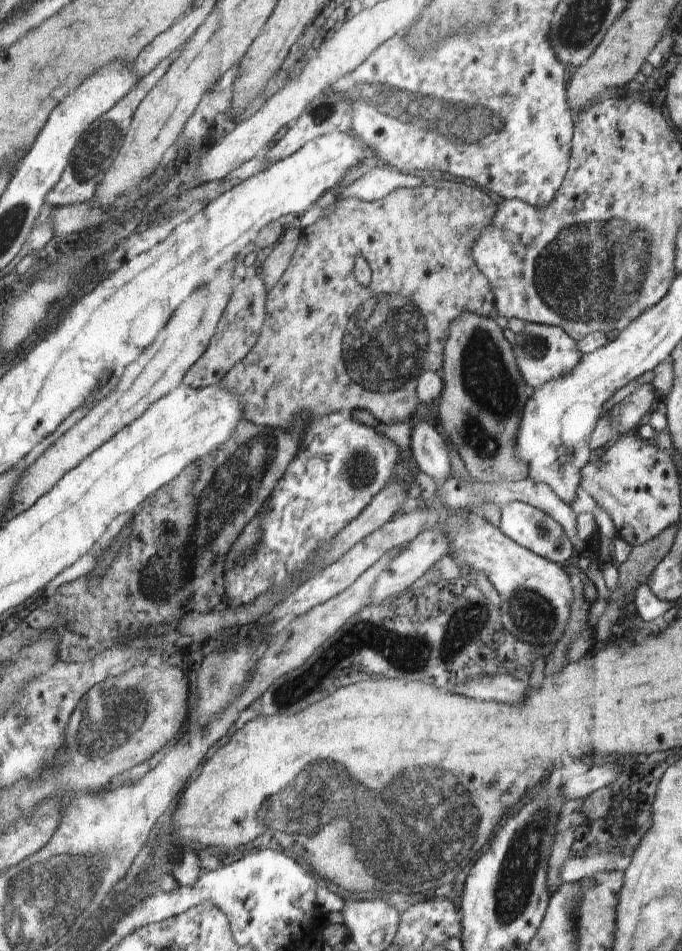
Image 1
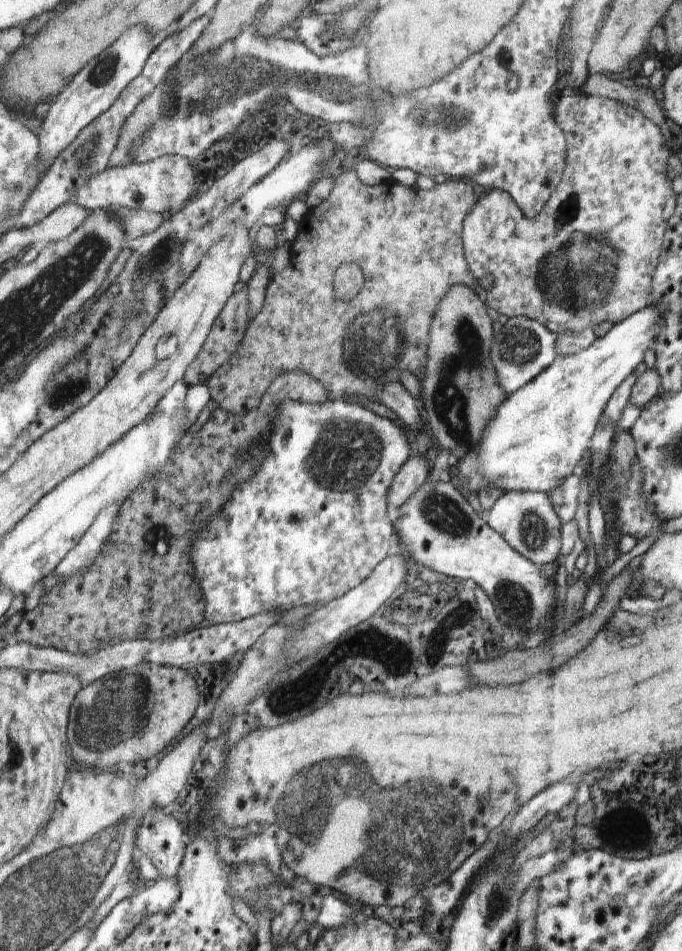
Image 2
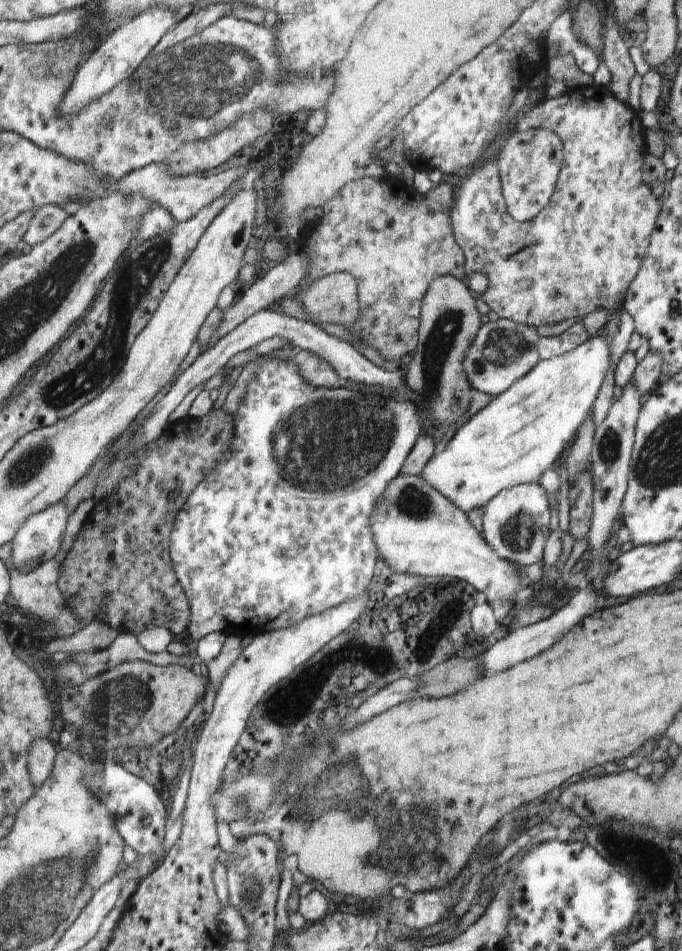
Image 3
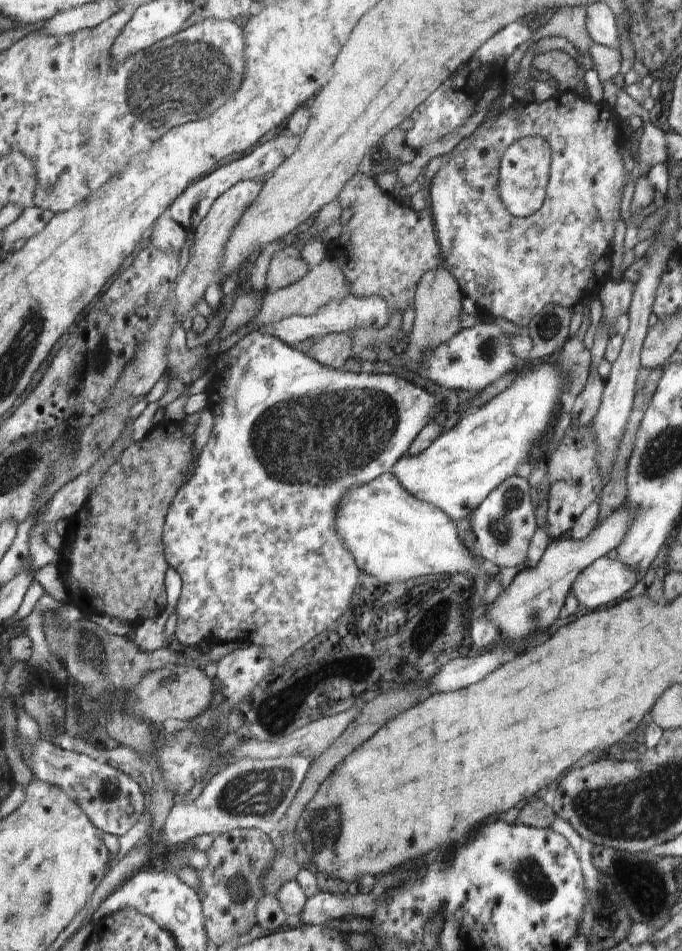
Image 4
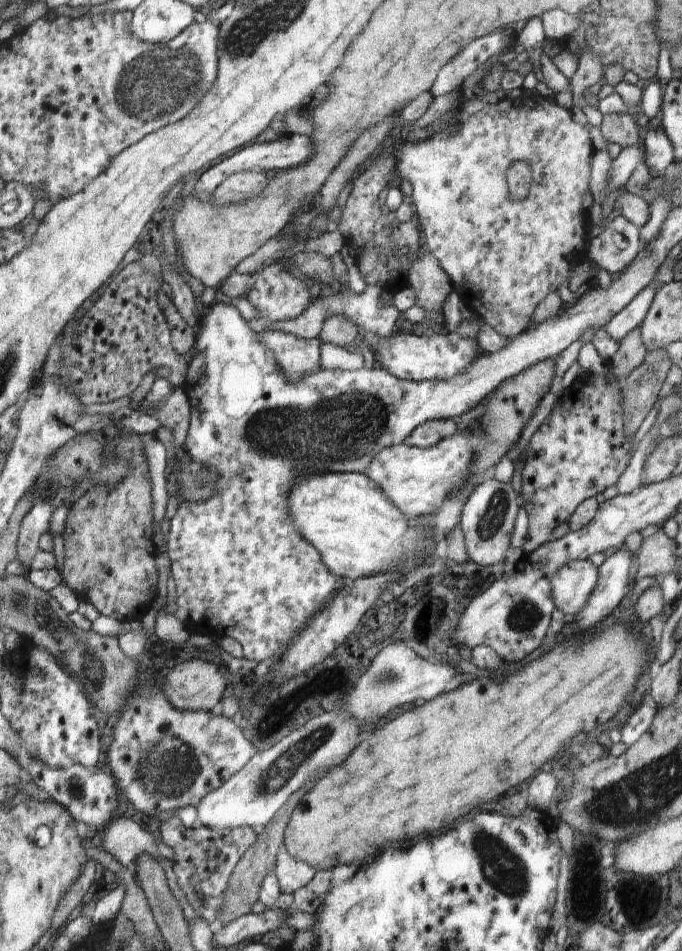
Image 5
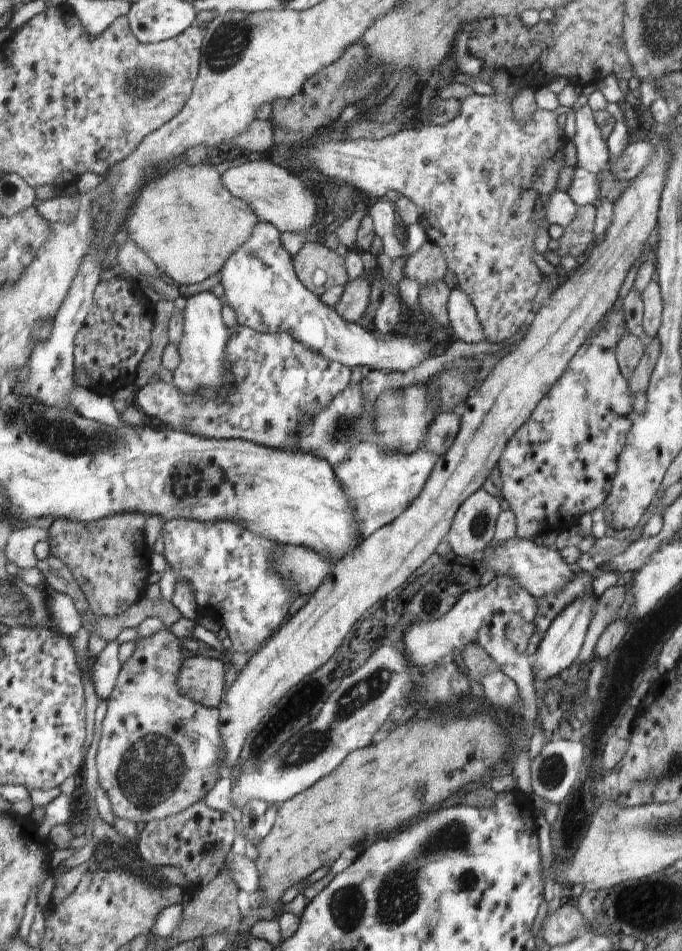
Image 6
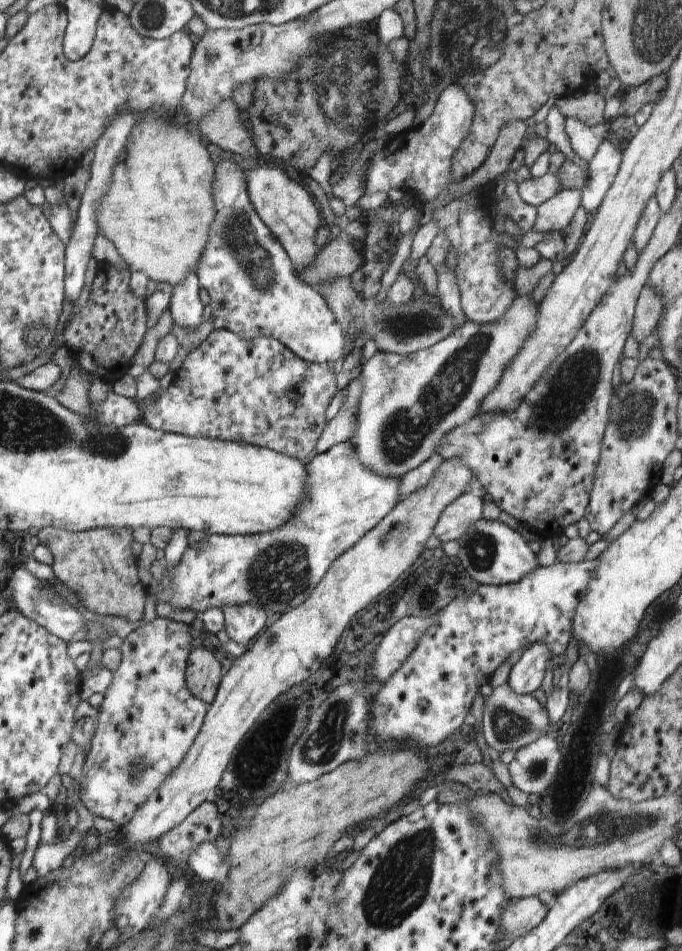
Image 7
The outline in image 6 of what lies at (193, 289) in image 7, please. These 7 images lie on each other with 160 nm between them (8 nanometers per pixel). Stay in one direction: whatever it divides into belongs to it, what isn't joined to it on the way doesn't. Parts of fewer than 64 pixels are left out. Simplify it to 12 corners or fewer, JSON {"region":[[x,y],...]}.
{"region":[[210,291],[181,300],[178,392],[224,388],[230,330]]}

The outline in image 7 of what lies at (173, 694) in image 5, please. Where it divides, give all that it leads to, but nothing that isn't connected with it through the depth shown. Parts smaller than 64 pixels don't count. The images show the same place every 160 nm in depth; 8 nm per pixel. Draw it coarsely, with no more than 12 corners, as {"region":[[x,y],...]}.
{"region":[[193,650],[189,691],[204,704],[216,698],[222,679],[212,651]]}

